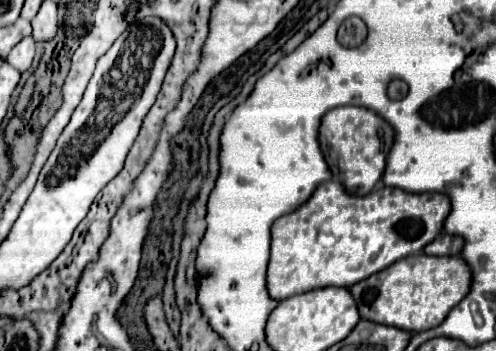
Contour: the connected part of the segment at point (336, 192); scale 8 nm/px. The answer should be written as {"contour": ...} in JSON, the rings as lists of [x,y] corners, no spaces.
{"contour":[[[338,180],[322,182],[308,202],[272,224],[268,294],[274,300],[284,300],[326,286],[348,288],[400,258],[422,252],[442,232],[448,212],[448,196],[436,192],[410,194],[400,188],[378,186],[368,196],[350,196]]]}

